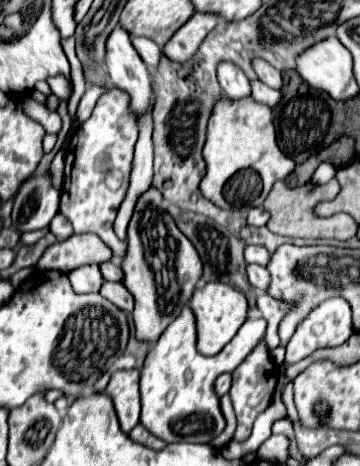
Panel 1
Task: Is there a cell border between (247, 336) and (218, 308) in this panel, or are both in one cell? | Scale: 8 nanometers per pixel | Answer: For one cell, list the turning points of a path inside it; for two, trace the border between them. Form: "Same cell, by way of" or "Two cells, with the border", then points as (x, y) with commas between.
Two cells, with the border (190, 303), (196, 318), (196, 349), (203, 356), (211, 357), (221, 352), (237, 335), (239, 328), (248, 320), (248, 317)

